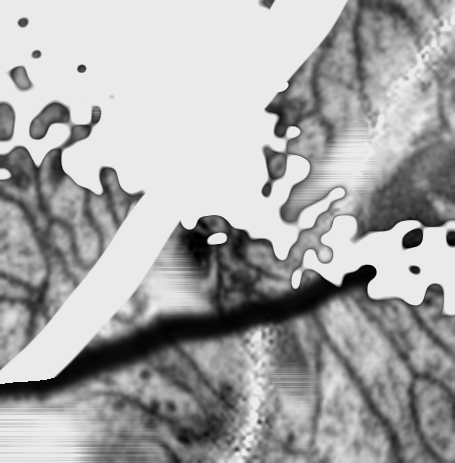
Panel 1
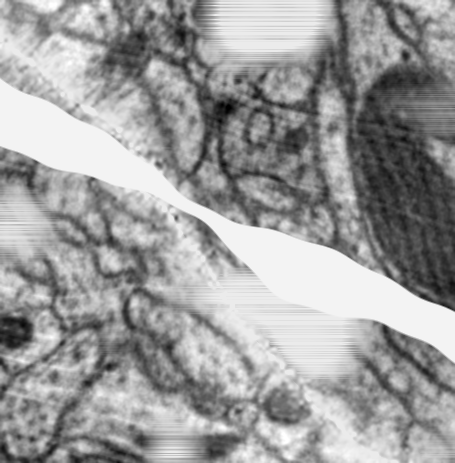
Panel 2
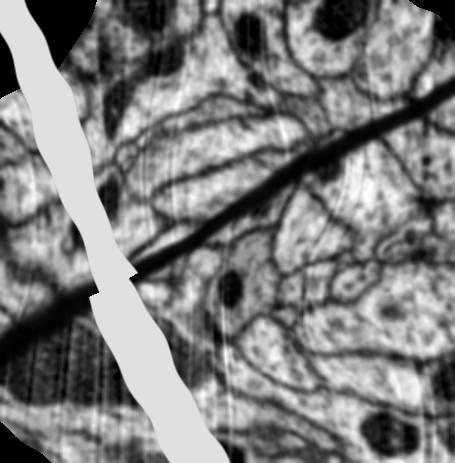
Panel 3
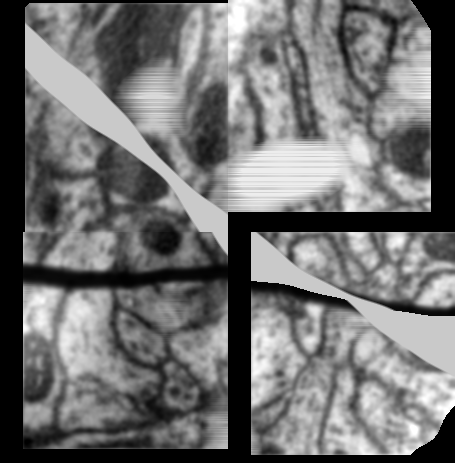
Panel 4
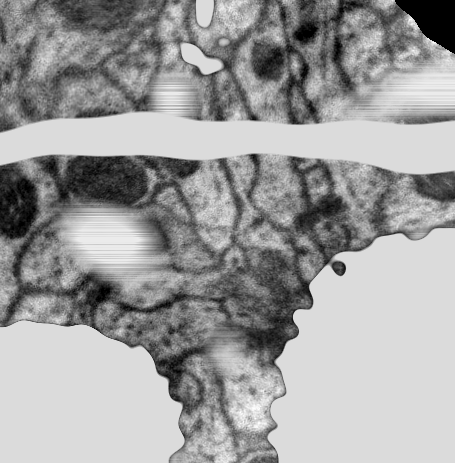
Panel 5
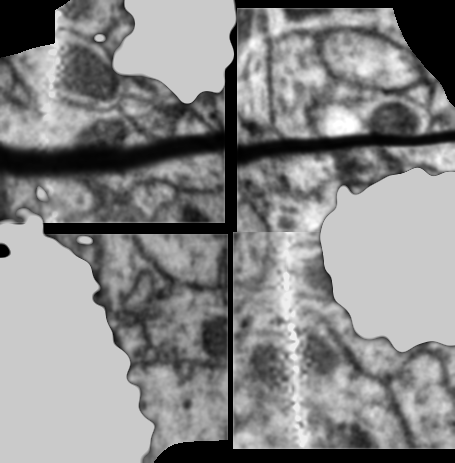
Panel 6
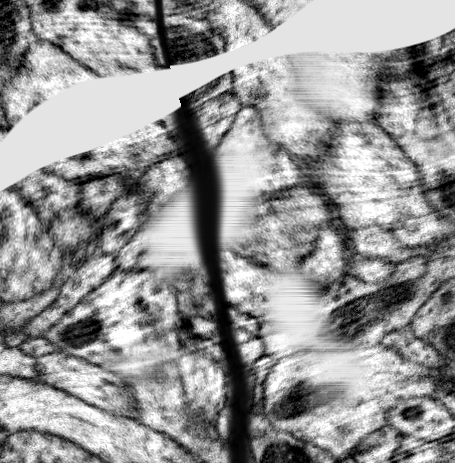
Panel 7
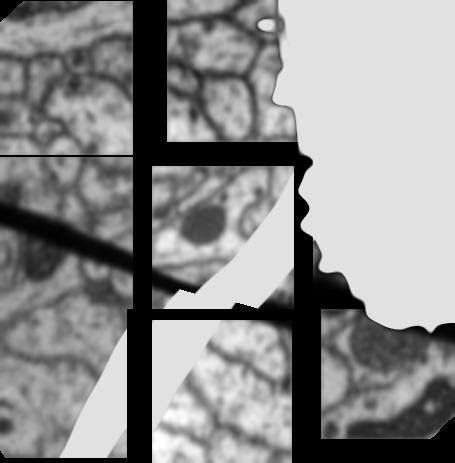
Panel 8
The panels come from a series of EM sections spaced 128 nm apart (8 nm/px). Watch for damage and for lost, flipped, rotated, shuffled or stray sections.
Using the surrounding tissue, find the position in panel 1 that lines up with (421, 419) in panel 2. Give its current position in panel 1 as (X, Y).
(427, 373)

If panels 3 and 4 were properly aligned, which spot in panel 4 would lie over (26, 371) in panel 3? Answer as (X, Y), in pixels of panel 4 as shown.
(126, 37)

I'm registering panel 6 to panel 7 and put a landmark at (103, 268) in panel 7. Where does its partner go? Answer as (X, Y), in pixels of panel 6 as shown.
(390, 163)

